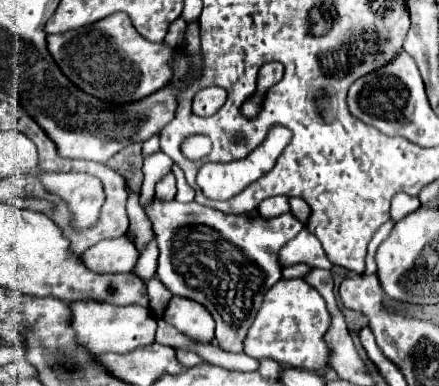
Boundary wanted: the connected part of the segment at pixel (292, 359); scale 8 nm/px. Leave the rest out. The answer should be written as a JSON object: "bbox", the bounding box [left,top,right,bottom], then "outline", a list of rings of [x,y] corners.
{"bbox":[245,278,331,370],"outline":[[[281,278],[263,298],[255,322],[245,338],[245,354],[251,358],[271,356],[287,368],[321,370],[327,366],[329,356],[329,350],[323,342],[329,322],[331,316],[325,308],[325,302],[313,286],[309,286],[303,278]]]}

